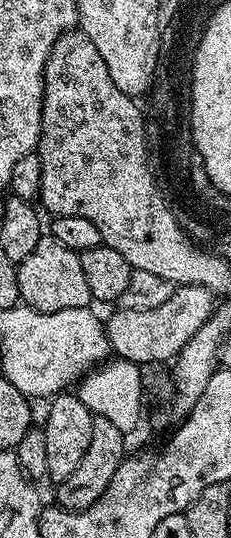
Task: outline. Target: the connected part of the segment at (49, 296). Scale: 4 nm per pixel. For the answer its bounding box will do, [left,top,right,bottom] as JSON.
[17,239,92,313]

